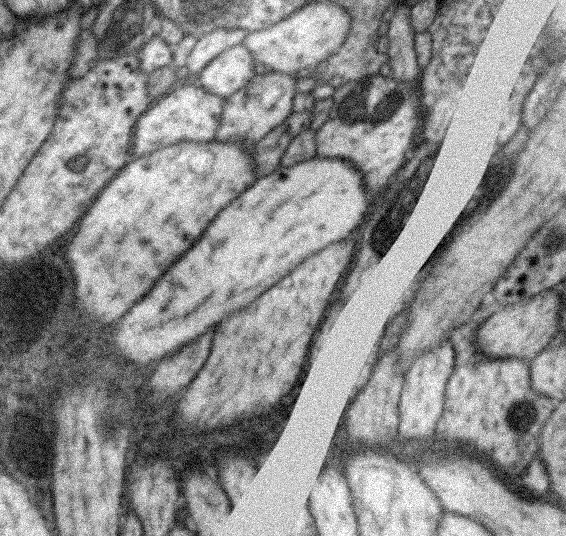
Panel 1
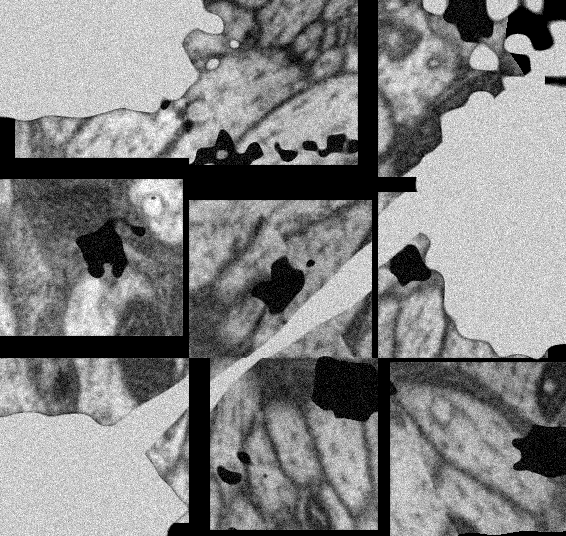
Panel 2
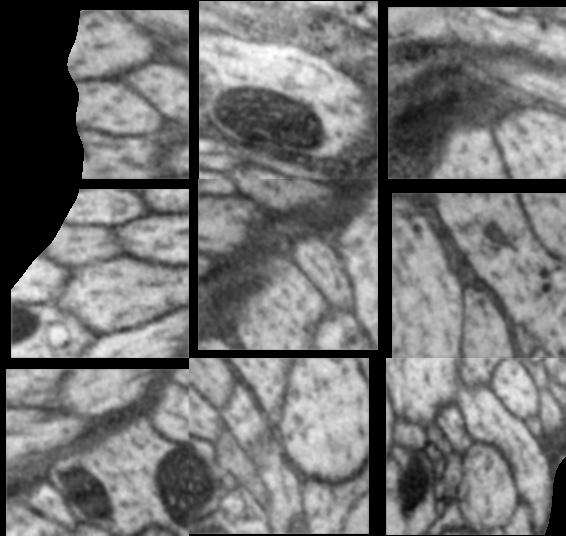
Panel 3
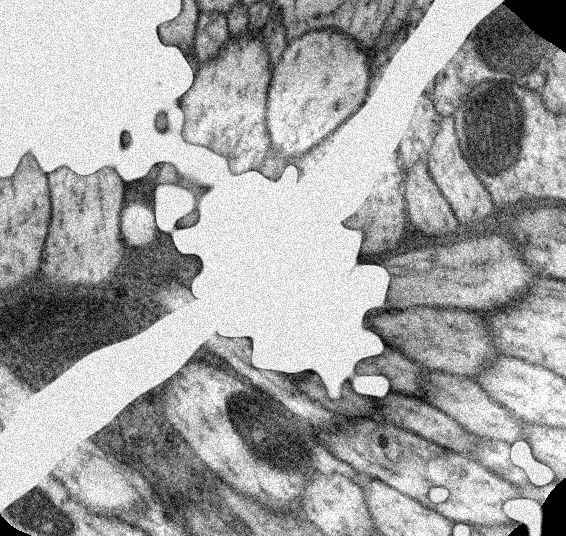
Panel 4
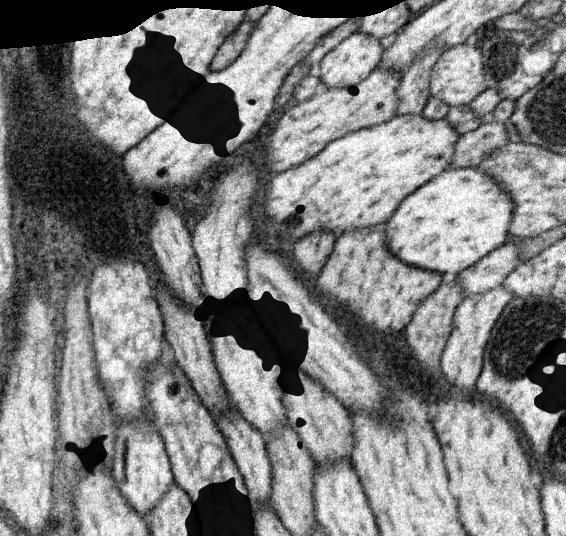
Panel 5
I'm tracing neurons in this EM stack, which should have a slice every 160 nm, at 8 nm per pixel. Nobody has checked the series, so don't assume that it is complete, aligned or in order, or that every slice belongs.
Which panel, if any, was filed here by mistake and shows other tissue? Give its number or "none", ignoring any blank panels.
none

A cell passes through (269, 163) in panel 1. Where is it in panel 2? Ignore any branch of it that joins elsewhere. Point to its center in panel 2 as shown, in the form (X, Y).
(306, 47)

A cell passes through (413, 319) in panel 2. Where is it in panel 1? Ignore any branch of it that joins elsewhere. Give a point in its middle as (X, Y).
(421, 403)

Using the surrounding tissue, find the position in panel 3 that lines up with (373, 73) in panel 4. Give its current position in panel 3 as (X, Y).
(284, 477)

